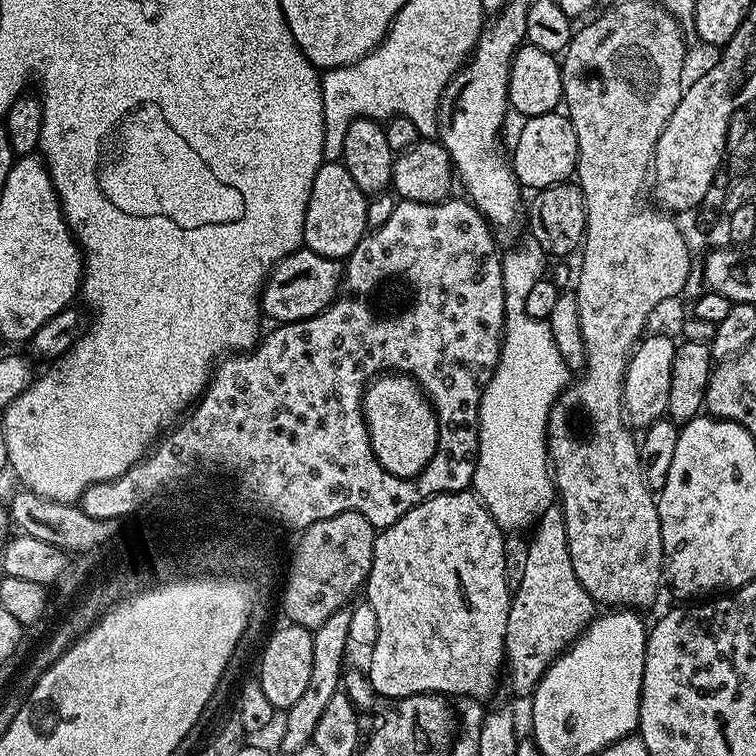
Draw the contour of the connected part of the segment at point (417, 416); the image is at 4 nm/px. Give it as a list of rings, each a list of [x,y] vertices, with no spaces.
[[[387,372],[375,377],[365,387],[363,412],[371,448],[388,473],[412,479],[429,464],[440,433],[437,416],[420,385],[411,376]]]

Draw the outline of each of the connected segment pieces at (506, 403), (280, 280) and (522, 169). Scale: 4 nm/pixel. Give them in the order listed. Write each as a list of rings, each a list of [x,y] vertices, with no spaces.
[[[525,238],[517,248],[505,251],[502,256],[502,290],[504,291],[504,339],[500,342],[500,357],[494,374],[480,399],[480,429],[478,430],[478,454],[472,488],[494,522],[505,533],[531,529],[543,512],[553,507],[557,499],[556,481],[548,458],[548,419],[554,402],[570,383],[570,369],[554,346],[554,334],[547,320],[530,318],[526,314],[526,298],[536,280],[545,279],[542,246],[531,238]]]
[[[300,246],[273,266],[260,289],[260,310],[277,325],[293,324],[306,318],[314,318],[326,311],[340,295],[346,280],[346,268],[339,260],[331,260],[322,254],[314,254],[309,248]]]
[[[559,111],[547,112],[541,116],[530,116],[522,134],[514,141],[513,152],[510,152],[510,163],[516,179],[525,189],[539,190],[549,188],[552,184],[563,184],[575,173],[578,142],[574,126],[567,115]]]

